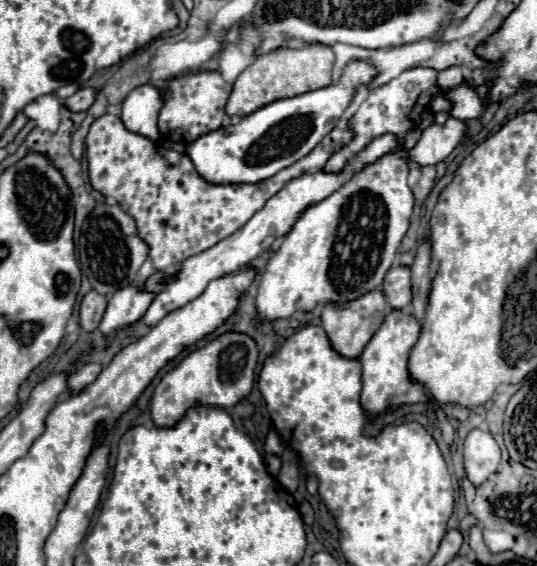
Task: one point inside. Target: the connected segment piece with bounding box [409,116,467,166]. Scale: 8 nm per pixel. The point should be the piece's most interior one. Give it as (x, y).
(437, 142)

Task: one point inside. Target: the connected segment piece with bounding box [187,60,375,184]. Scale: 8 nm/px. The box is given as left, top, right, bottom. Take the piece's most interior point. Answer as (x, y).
(272, 138)

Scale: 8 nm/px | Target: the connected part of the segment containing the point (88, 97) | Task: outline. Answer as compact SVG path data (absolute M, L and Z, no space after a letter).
M83 86L77 94L73 94L71 98L65 98L63 104L73 110L73 112L81 112L81 110L89 110L95 102L95 96L97 96L97 90L91 88L91 86Z

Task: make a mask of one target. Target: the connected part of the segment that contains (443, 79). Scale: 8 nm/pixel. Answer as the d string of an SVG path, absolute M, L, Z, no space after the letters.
M459 66L447 68L447 70L439 72L439 76L437 76L437 82L439 82L439 88L441 88L441 90L457 88L457 84L463 84L463 82L465 82L465 78L463 78L463 70L461 70Z

